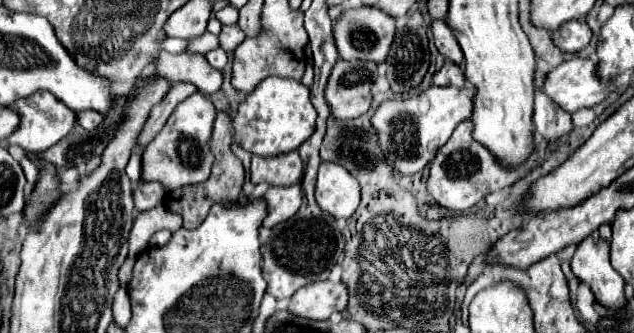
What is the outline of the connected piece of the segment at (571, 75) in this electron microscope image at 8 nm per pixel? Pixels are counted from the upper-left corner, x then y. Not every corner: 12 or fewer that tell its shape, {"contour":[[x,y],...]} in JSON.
{"contour":[[573,58],[541,90],[573,114],[605,100],[613,84],[591,60]]}

